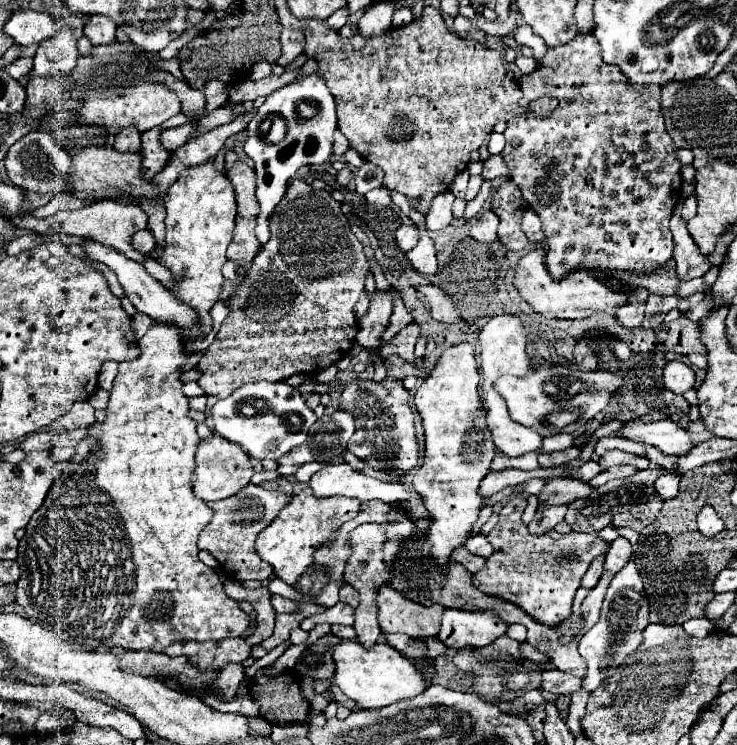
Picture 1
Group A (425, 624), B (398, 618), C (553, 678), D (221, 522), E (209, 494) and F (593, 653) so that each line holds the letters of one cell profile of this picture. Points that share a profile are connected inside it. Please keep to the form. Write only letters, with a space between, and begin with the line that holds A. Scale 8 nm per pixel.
A B
C
D
E
F

